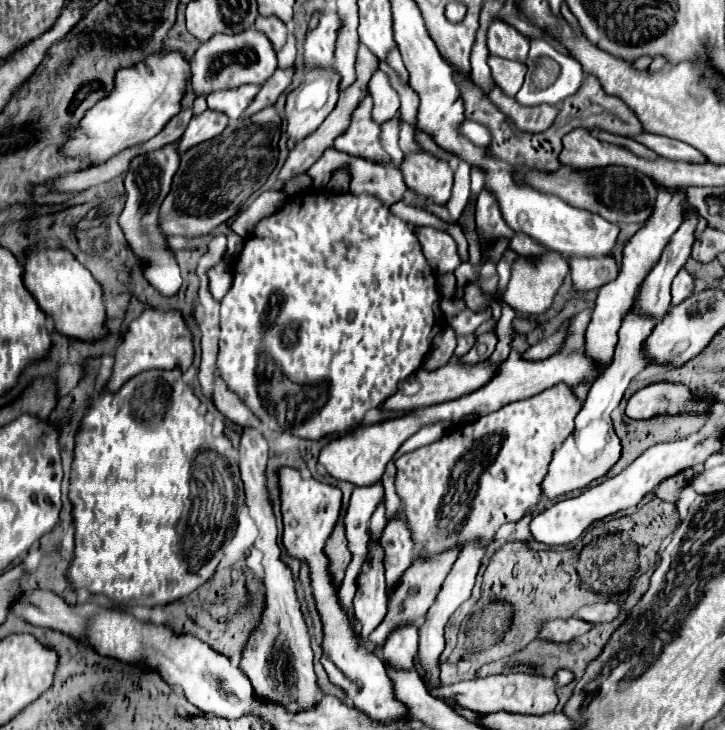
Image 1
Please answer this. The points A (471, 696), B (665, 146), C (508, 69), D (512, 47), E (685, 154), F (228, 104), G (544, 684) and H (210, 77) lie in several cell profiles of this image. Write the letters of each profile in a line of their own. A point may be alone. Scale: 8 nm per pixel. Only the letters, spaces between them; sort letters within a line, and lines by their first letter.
A G
B E
C
D
F
H

